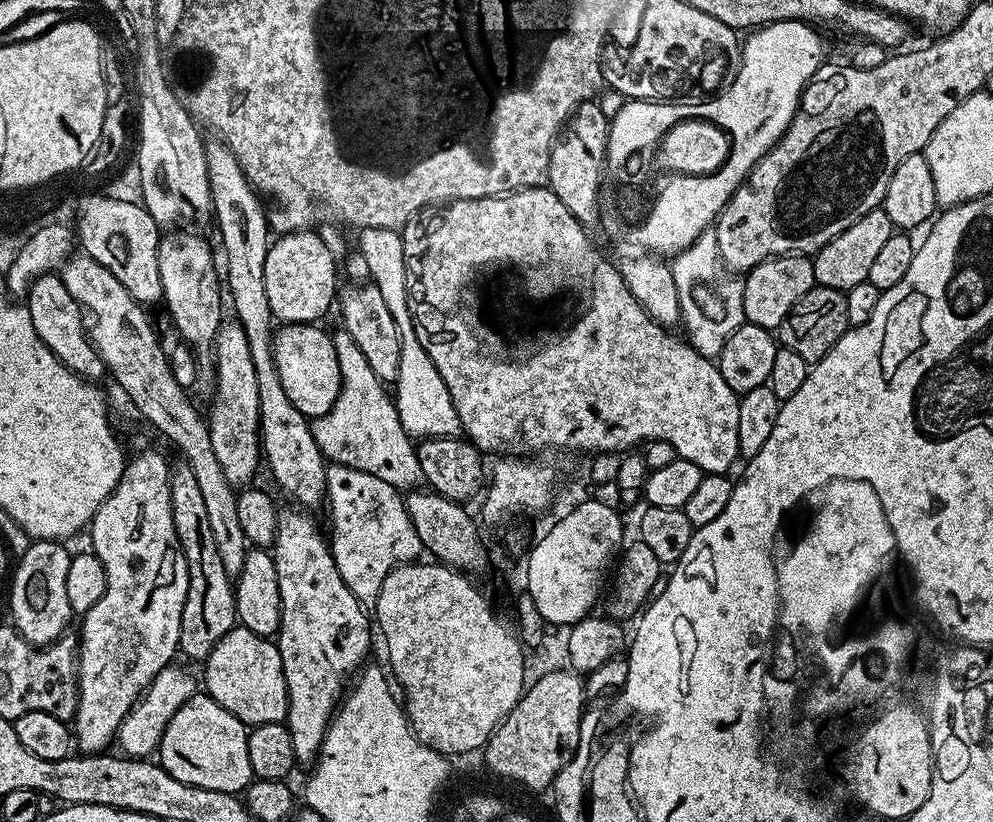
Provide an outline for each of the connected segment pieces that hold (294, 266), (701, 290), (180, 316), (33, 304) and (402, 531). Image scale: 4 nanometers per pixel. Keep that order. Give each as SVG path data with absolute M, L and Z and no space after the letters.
M297 230L277 235L269 243L266 254L266 298L270 302L273 317L288 326L311 324L319 321L321 319L319 316L326 315L328 307L331 304L333 307L334 301L337 299L336 271L338 274L338 265L330 256L329 251L326 250L322 238L315 231Z
M715 231L701 234L690 246L677 252L670 264L674 286L678 286L680 324L688 331L686 340L698 354L716 358L727 339L746 323L744 319L744 282L730 274L720 261Z
M168 230L161 235L158 246L158 278L162 278L162 304L168 307L168 316L176 327L181 341L187 344L195 356L197 366L196 374L201 385L211 385L214 380L214 349L216 335L220 329L226 313L220 305L220 292L222 296L222 276L218 271L218 260L212 257L212 248L200 236L195 236L192 230Z
M59 275L39 276L30 286L26 297L26 307L30 314L30 322L34 322L34 330L38 330L38 338L46 342L51 350L71 372L77 372L81 378L100 378L105 375L104 363L92 346L86 331L86 316L80 303L70 298L70 290L66 290Z
M329 463L326 474L326 509L332 515L330 547L332 557L342 574L342 582L350 586L350 594L358 598L365 610L375 609L382 582L400 564L411 564L421 555L420 539L410 522L402 492L373 474L350 466Z

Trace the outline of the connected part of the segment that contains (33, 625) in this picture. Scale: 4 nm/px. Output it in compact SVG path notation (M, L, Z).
M32 540L26 554L18 557L17 566L11 573L12 580L12 620L16 631L26 638L26 642L37 646L53 644L59 636L65 635L68 619L73 619L74 613L70 610L70 602L66 598L66 570L70 570L73 558L71 551L67 552L65 545L59 540Z

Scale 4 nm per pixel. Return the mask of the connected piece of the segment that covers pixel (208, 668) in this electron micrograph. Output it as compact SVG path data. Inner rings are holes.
M242 626L231 628L214 646L214 650L203 661L204 684L207 695L212 696L230 714L234 714L246 726L257 724L279 724L288 719L288 687L279 647L269 637L259 636Z

